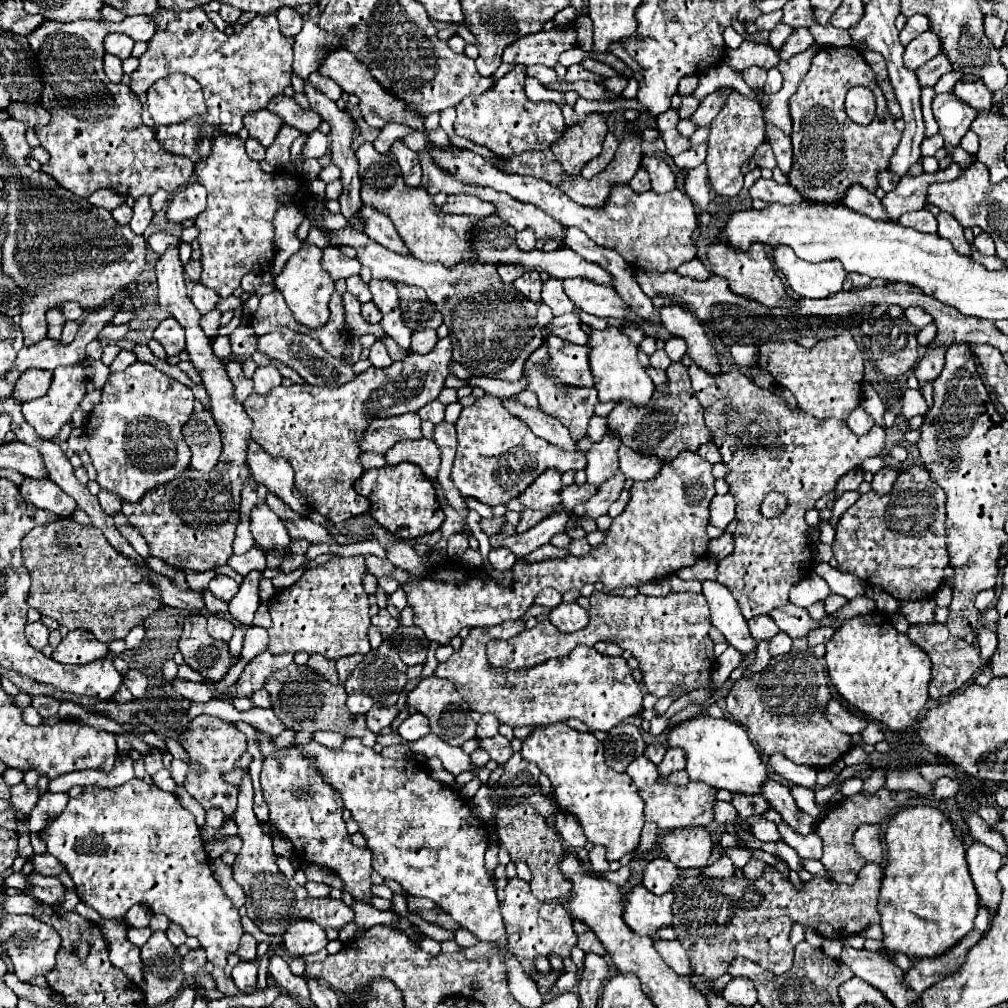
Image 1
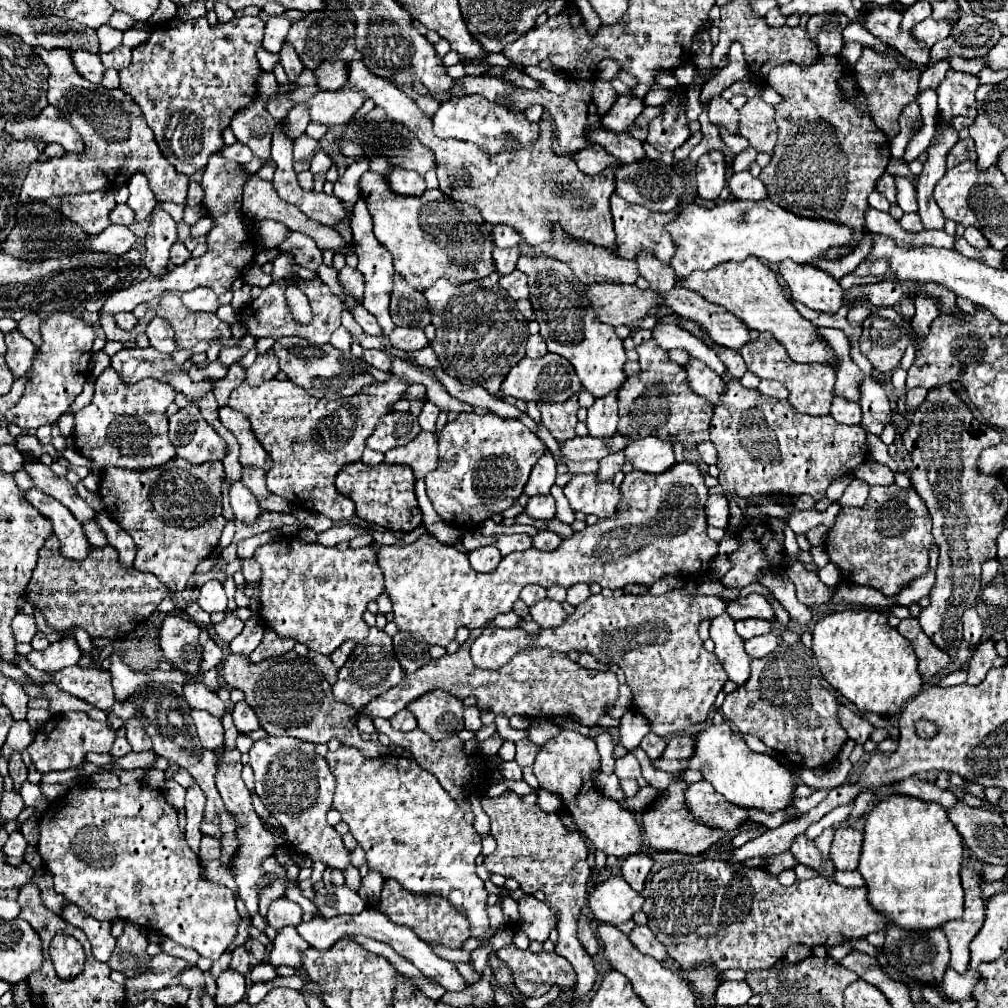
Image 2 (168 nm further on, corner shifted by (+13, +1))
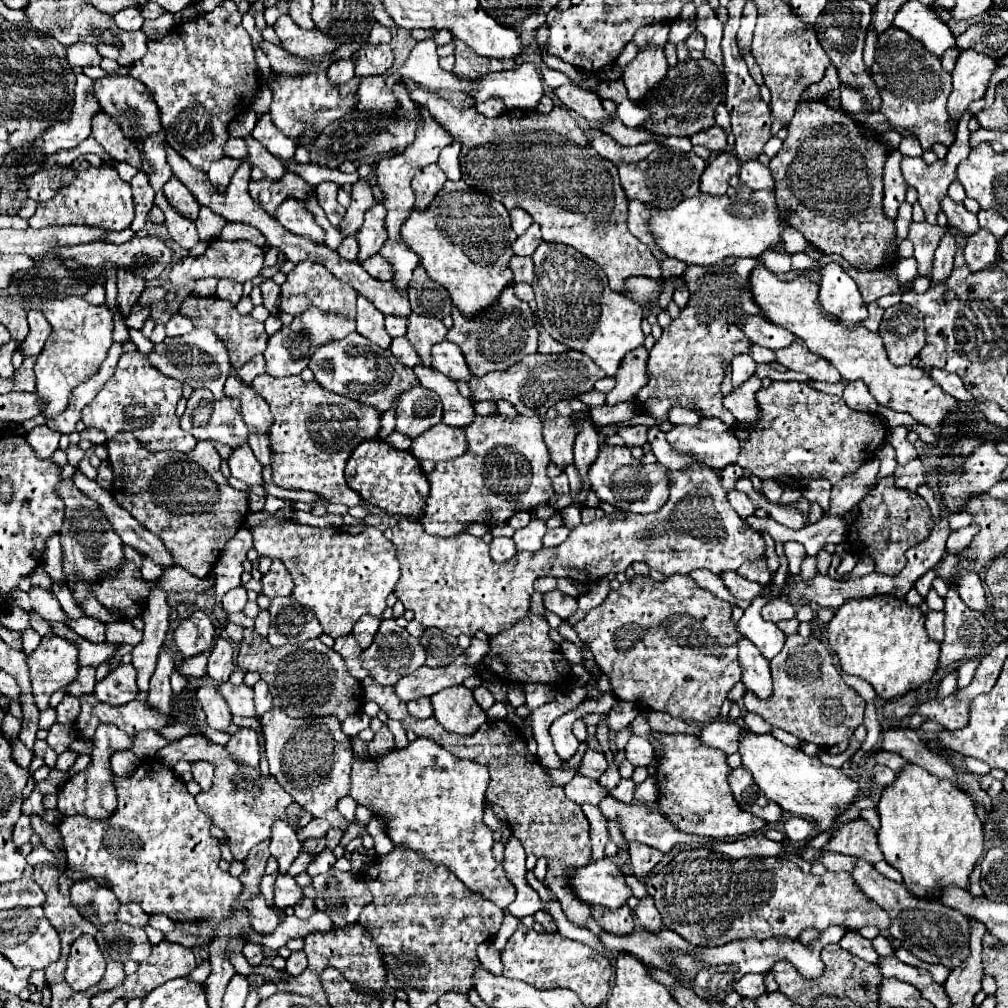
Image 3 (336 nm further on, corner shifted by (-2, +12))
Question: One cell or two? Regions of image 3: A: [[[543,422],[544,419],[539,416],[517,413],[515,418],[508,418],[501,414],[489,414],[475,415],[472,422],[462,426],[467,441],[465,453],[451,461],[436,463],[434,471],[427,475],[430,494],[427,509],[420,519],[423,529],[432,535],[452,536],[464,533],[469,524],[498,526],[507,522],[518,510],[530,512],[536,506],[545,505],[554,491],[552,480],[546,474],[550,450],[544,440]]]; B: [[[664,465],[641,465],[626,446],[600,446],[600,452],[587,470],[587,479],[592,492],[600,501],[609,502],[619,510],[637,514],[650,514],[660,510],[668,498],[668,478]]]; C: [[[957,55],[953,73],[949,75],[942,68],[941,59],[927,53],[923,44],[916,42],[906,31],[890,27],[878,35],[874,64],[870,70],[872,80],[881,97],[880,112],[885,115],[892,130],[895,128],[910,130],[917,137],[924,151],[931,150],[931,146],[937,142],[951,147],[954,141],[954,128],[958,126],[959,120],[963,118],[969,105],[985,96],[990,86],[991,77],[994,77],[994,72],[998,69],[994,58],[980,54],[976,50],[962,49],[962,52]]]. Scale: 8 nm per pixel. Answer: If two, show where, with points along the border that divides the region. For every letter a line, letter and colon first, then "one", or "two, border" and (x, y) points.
A: one
B: one
C: two, border (951, 75), (951, 90), (945, 107), (947, 120), (953, 129)

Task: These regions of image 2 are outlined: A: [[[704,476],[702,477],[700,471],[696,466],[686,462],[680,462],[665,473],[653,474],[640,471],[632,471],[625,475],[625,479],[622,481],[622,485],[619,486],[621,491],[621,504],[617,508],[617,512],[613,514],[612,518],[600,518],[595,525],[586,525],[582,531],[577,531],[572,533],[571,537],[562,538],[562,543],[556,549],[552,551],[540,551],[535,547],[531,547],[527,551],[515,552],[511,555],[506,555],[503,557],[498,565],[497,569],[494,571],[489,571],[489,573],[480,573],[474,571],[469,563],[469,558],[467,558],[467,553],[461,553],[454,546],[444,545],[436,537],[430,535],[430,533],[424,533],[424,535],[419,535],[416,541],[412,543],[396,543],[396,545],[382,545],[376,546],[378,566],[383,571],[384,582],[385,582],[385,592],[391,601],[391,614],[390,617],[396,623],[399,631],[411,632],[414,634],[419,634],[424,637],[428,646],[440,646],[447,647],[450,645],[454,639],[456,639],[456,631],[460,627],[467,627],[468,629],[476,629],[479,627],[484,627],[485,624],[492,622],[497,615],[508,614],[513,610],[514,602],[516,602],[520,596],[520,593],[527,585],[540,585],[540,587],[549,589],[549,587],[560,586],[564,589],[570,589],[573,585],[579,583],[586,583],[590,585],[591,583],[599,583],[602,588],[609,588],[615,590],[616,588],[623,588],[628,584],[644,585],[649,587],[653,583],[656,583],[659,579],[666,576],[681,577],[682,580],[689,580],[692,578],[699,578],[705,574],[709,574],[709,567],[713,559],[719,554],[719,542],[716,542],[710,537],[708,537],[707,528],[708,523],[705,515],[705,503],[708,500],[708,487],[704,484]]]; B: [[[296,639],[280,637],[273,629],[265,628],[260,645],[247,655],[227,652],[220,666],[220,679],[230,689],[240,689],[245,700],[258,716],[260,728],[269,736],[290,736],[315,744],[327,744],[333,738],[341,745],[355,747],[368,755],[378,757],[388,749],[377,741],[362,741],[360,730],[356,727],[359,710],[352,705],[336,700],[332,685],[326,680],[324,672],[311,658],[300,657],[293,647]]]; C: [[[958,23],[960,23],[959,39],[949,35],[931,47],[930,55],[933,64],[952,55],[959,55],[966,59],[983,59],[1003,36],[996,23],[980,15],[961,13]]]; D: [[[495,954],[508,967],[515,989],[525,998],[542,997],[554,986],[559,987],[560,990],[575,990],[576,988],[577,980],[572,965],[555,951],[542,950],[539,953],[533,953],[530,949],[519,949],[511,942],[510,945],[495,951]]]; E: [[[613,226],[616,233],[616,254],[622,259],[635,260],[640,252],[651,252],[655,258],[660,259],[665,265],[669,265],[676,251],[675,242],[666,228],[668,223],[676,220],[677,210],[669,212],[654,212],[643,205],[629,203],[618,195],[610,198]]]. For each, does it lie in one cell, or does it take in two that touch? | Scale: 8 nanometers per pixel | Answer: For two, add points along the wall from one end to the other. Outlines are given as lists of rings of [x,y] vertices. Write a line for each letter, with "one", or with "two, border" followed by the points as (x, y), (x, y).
A: one
B: two, border (291, 650), (258, 661), (251, 661), (248, 658), (249, 656)
C: one
D: one
E: one

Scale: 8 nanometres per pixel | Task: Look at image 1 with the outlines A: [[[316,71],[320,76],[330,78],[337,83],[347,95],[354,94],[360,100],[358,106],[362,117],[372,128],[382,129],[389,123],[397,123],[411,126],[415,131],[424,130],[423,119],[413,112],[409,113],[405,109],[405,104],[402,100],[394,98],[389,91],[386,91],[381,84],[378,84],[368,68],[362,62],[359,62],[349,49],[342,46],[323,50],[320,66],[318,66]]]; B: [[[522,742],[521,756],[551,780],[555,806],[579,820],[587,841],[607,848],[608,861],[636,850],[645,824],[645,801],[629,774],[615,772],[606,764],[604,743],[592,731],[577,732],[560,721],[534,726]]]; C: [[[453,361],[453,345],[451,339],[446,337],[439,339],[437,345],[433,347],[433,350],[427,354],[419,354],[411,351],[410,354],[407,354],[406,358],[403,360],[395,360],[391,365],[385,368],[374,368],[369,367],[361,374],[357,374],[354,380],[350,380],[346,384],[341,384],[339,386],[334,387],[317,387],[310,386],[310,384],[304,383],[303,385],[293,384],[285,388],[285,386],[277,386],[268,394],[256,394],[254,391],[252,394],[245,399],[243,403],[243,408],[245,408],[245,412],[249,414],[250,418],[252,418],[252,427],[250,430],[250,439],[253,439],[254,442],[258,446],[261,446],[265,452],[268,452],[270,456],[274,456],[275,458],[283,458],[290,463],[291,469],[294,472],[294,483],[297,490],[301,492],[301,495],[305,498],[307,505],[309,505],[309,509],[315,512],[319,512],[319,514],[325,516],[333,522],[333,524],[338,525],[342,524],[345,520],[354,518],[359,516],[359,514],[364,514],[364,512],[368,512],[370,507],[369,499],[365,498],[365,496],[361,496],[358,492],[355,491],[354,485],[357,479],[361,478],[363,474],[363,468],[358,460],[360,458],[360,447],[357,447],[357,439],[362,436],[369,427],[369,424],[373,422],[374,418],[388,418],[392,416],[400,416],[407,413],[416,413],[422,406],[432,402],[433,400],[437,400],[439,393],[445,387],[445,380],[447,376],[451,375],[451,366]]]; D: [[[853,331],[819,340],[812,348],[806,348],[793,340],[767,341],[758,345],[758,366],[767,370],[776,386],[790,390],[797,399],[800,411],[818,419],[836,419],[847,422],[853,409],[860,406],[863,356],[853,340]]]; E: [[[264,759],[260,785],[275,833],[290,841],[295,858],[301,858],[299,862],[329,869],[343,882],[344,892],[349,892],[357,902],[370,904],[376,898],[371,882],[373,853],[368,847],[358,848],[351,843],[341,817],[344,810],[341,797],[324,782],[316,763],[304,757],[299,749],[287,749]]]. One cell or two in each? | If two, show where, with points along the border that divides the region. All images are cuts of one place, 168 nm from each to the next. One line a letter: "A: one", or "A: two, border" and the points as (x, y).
A: one
B: one
C: one
D: one
E: one

